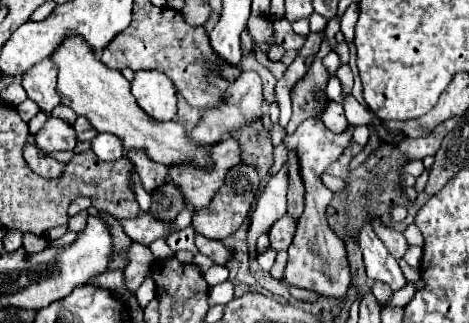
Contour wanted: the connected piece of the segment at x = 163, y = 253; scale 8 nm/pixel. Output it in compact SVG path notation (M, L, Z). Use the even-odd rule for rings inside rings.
M165 238L155 240L149 248L151 248L151 252L153 252L153 256L155 256L157 260L163 260L163 258L167 258L167 256L171 256L171 254L173 254L173 252L171 252L171 248L165 244Z

